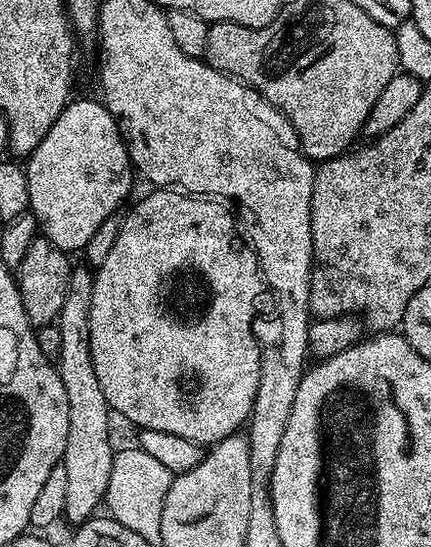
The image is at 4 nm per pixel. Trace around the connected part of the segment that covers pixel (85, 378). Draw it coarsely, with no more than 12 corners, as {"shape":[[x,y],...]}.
{"shape":[[73,266],[54,324],[70,429],[64,519],[101,510],[114,446],[90,357],[91,266]]}

